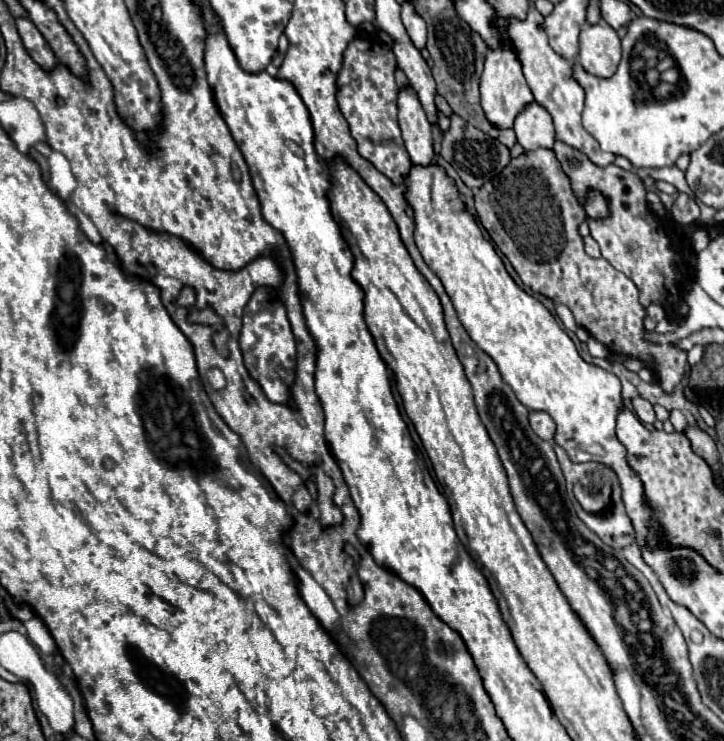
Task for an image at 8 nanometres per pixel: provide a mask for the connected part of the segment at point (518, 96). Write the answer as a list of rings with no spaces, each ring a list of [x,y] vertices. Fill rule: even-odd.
[[[502,46],[500,50],[488,50],[484,74],[480,78],[480,104],[488,122],[500,130],[512,128],[516,116],[532,102],[534,102],[534,96],[524,80],[522,66],[516,58],[516,52],[510,46]]]

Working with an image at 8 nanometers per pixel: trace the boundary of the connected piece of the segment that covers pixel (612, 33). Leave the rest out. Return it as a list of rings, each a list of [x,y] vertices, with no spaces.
[[[600,20],[580,32],[580,66],[598,78],[612,78],[620,62],[620,38],[612,26]]]

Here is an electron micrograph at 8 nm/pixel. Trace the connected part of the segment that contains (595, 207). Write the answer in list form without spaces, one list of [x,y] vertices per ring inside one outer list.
[[[588,192],[586,214],[592,216],[592,218],[604,218],[604,214],[608,214],[608,210],[606,210],[606,200],[604,200],[598,192]]]

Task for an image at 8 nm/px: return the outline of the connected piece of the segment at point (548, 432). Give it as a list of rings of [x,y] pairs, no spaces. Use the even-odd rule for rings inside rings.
[[[532,410],[530,412],[530,428],[542,438],[542,440],[552,440],[556,424],[552,422],[552,418],[546,412],[540,410]]]

